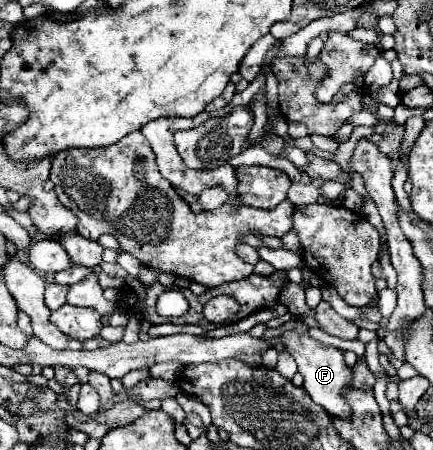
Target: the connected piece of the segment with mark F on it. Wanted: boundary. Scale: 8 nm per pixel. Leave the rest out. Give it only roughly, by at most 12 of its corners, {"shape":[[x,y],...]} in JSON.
{"shape":[[309,334],[279,340],[303,388],[329,416],[349,420],[353,372],[343,352]]}

